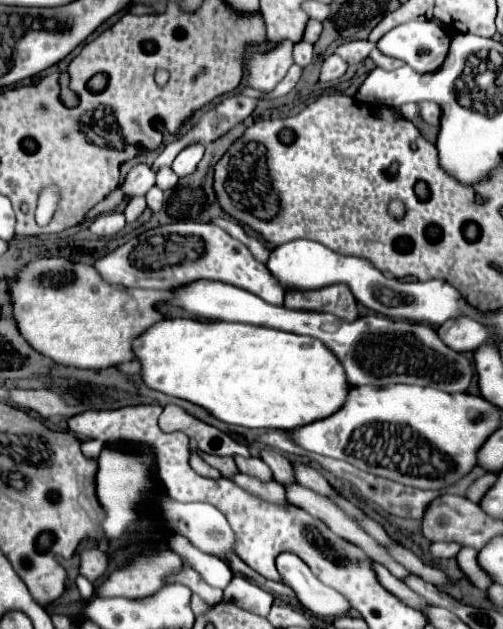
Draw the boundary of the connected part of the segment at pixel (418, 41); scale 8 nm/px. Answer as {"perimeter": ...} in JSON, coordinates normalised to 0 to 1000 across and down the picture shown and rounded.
{"perimeter":[[[827,30],[827,33],[799,37],[787,46],[771,49],[751,65],[751,78],[763,87],[799,94],[803,100],[811,100],[819,110],[835,116],[855,116],[855,113],[875,110],[875,103],[883,100],[891,87],[891,75],[895,75],[895,56],[883,49],[883,43],[875,43],[871,33],[851,33],[851,30]]]}

